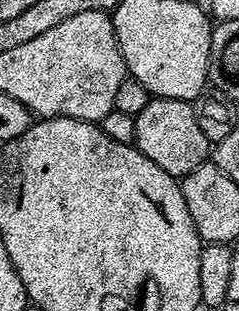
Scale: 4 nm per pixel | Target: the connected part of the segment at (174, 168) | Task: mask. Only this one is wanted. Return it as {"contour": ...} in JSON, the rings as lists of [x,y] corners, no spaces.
{"contour":[[[153,98],[149,106],[134,117],[137,126],[135,147],[169,175],[176,178],[188,176],[208,159],[213,148],[212,141],[207,140],[201,126],[197,126],[197,114],[188,101]]]}

